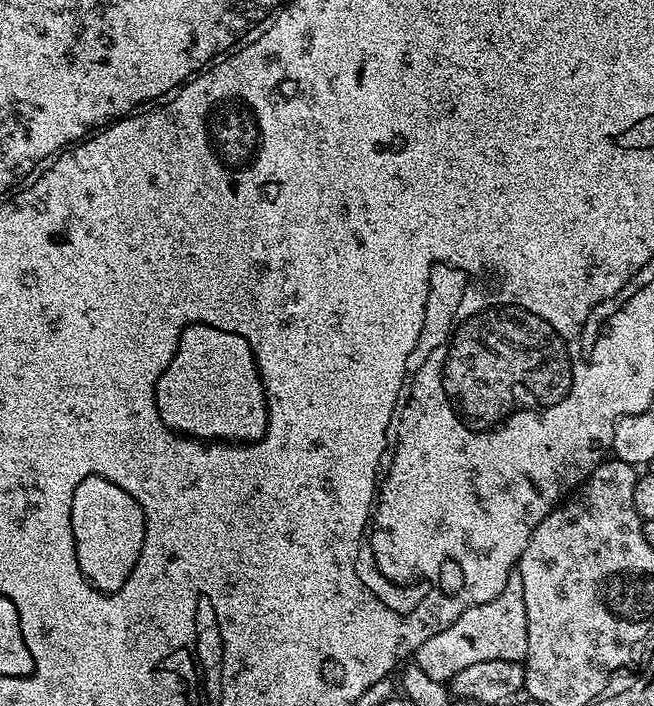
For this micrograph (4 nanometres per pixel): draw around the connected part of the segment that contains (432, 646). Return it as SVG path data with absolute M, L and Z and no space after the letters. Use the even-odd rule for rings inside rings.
M513 570L506 578L506 586L490 602L470 606L453 624L446 626L442 634L434 634L418 646L414 663L430 678L450 682L458 670L474 666L474 662L494 662L495 660L523 661L528 653L526 638L526 594L522 591L522 574Z

